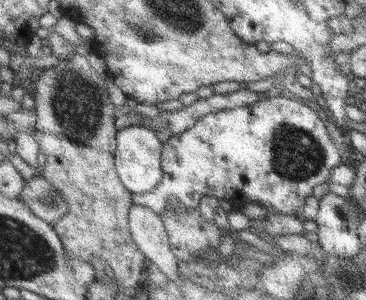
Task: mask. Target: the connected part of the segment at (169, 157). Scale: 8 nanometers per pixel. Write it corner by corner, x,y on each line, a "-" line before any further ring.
268,98
258,104
224,110
202,118
191,130
173,136
164,144
162,161
166,176
152,192
134,194
136,206
148,206
162,215
168,208
170,200
183,202
190,209
199,209
204,196
227,199
235,208
238,200
248,198
250,203
266,205
271,214
290,215
300,218
306,198
314,196
314,188
331,182
332,173
343,165
344,156
340,146
330,134
326,120
318,110
298,98

